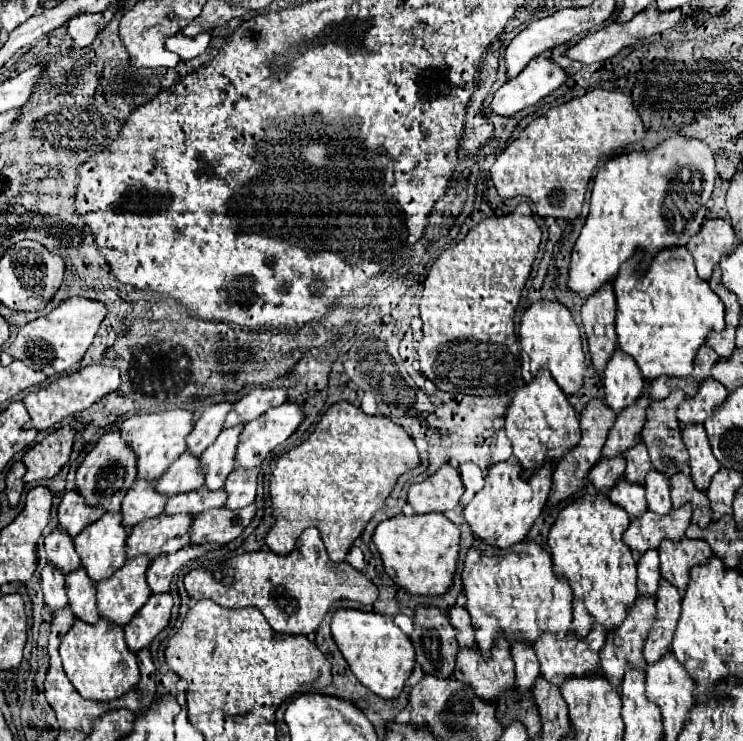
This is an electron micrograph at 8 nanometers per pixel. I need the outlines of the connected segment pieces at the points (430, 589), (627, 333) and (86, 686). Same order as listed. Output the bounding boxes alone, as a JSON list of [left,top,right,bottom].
[[373,514,459,596],[613,248,725,380],[59,618,139,700]]

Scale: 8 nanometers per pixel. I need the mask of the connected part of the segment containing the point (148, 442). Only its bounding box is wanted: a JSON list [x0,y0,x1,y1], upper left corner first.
[121,408,193,480]

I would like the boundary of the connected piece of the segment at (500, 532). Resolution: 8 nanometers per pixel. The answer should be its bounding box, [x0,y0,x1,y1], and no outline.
[465,455,553,548]

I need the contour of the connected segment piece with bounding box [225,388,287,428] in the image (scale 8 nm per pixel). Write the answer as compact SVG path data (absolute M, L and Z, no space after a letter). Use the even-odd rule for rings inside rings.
M255 388L249 390L243 398L239 398L233 404L233 410L229 412L225 420L225 428L231 428L235 424L247 424L255 418L259 418L265 410L273 406L281 406L287 400L285 388Z

